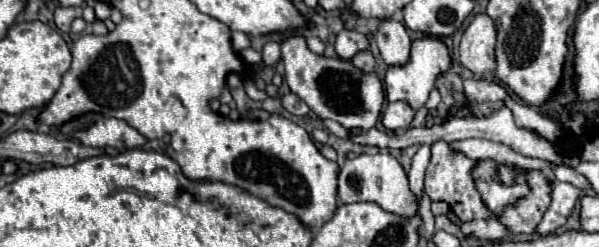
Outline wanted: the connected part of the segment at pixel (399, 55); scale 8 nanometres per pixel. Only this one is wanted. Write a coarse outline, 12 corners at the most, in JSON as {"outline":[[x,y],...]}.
{"outline":[[382,19],[380,55],[388,65],[408,61],[412,39],[402,21]]}

